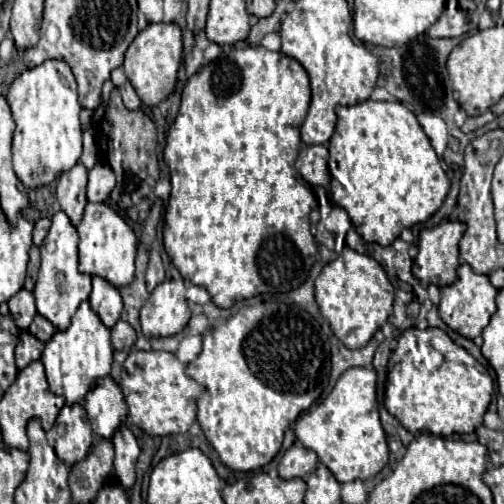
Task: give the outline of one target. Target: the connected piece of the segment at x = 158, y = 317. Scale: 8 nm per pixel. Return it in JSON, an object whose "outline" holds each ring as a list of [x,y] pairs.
{"outline":[[[182,279],[160,283],[140,311],[142,331],[148,337],[168,337],[180,333],[190,321],[186,287]]]}

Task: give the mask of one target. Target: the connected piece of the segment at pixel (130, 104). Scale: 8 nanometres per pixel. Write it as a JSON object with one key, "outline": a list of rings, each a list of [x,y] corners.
{"outline":[[[126,83],[126,85],[120,89],[120,95],[122,95],[122,101],[124,101],[124,107],[126,107],[126,109],[134,111],[134,109],[140,107],[140,99],[138,99],[138,95],[136,95],[136,91],[134,91],[134,87],[132,87],[130,83]]]}

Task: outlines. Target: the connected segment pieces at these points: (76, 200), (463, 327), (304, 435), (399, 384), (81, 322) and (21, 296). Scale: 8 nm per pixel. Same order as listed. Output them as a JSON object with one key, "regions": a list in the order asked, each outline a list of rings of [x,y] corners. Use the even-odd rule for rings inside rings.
{"regions":[[[[76,163],[70,171],[62,173],[58,179],[58,201],[62,205],[62,211],[68,215],[70,223],[76,227],[84,215],[86,207],[86,179],[88,169],[82,163]]],[[[462,263],[458,267],[458,279],[452,285],[446,285],[440,289],[440,305],[438,305],[440,319],[450,329],[454,329],[458,335],[462,335],[466,339],[474,339],[482,333],[482,329],[488,325],[492,313],[496,311],[496,303],[494,303],[496,293],[498,293],[498,289],[492,287],[492,283],[486,275],[476,275],[470,265]]],[[[352,367],[344,371],[332,393],[298,417],[294,433],[304,447],[316,451],[318,459],[340,483],[354,479],[366,481],[382,471],[388,463],[388,445],[378,415],[376,371],[366,367]]],[[[408,329],[400,335],[396,349],[388,361],[388,381],[386,381],[386,395],[384,405],[388,413],[392,413],[410,433],[428,431],[432,435],[454,435],[454,433],[474,433],[482,425],[482,417],[490,405],[494,393],[494,381],[488,369],[478,363],[466,349],[458,347],[442,329]]],[[[84,301],[72,317],[72,323],[66,331],[56,331],[54,337],[46,343],[42,353],[42,363],[46,367],[46,377],[52,393],[64,395],[68,405],[80,403],[86,393],[96,385],[98,379],[110,375],[112,365],[112,343],[110,331],[102,325],[100,317],[92,311],[90,303]]],[[[22,289],[20,293],[16,293],[10,301],[8,301],[8,307],[10,307],[10,313],[12,317],[16,319],[16,327],[20,331],[28,331],[34,315],[36,315],[36,305],[34,305],[34,299],[32,299],[32,293]]]]}

